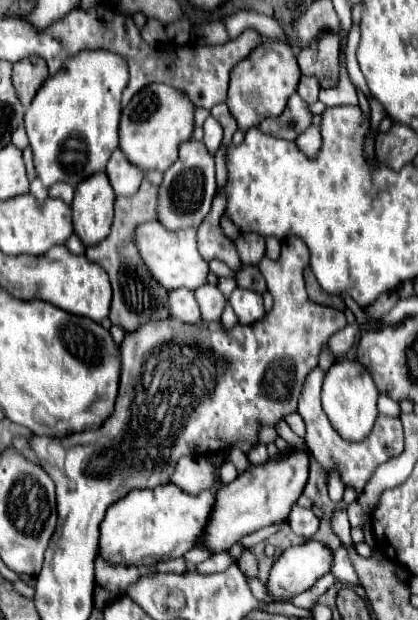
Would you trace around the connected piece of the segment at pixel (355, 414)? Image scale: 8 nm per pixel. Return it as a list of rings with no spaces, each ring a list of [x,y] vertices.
[[[342,359],[342,361],[336,361],[326,371],[326,377],[324,377],[324,383],[322,383],[322,409],[328,415],[332,427],[346,441],[358,443],[372,431],[372,425],[378,417],[376,399],[378,399],[376,385],[374,385],[370,373],[358,361]]]

